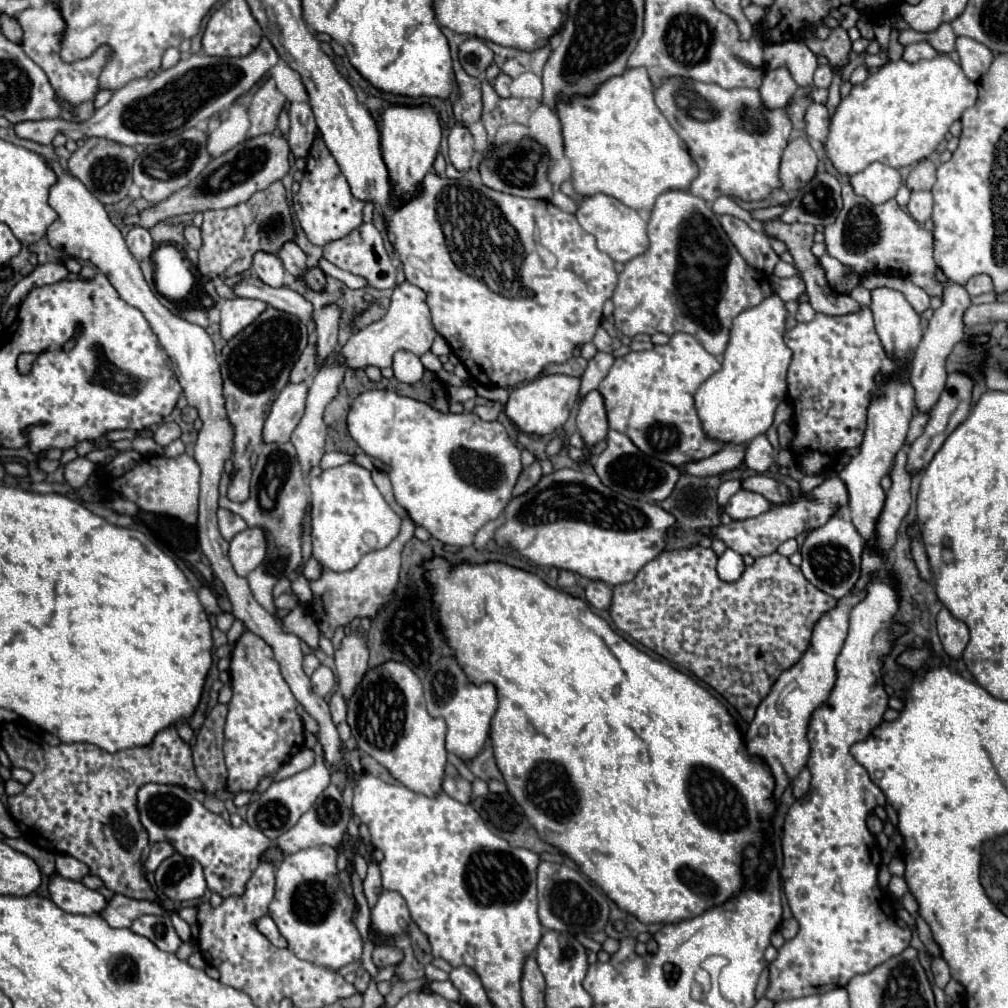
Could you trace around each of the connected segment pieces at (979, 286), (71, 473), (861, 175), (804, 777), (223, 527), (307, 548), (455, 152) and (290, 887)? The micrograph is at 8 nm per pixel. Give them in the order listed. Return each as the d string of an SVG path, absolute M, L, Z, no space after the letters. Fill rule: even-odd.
M979 274L979 276L973 276L967 284L965 284L967 292L971 296L979 296L979 294L985 294L985 292L991 292L993 290L993 284L991 284L991 278L987 274Z
M77 458L77 460L73 460L73 462L69 462L67 466L65 466L65 480L73 486L73 488L81 488L81 486L85 486L85 482L87 482L87 478L93 474L97 470L97 464L95 462L91 462L91 460L87 460L87 458Z
M873 162L865 170L853 174L851 184L855 188L855 194L865 196L873 204L883 204L897 194L901 186L901 174L887 164Z
M803 768L803 770L799 772L799 776L793 780L793 796L795 796L795 798L801 798L803 794L807 794L809 782L811 782L811 774L809 774L807 768Z
M219 510L217 516L219 516L219 532L221 532L221 536L225 540L231 540L237 532L241 532L241 530L247 528L247 524L243 522L243 518L237 516L237 514L233 514L233 512L229 512L229 510Z
M307 516L305 518L305 532L303 532L303 562L301 562L301 568L307 564L307 560L311 556L311 536L309 536L309 530L311 530L311 526L309 526L309 516Z
M455 124L449 132L449 160L457 170L469 170L471 158L475 154L473 136L463 124Z
M331 846L305 848L287 854L275 874L275 898L269 916L287 940L287 948L301 960L339 970L361 958L363 940L355 926L355 898L349 872L337 870L337 850Z

